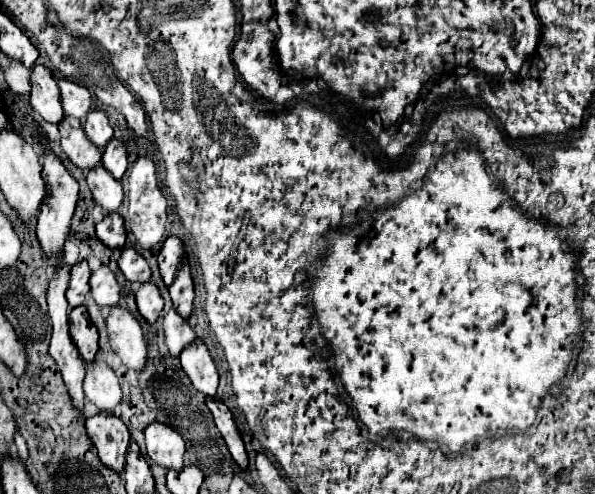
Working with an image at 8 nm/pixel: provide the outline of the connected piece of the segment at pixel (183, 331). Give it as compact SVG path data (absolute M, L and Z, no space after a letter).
M174 307L166 313L162 327L164 327L164 335L166 335L166 345L168 345L168 351L172 357L178 357L180 349L196 339L196 333L192 331L192 327L186 323L186 319L182 319L176 313Z

